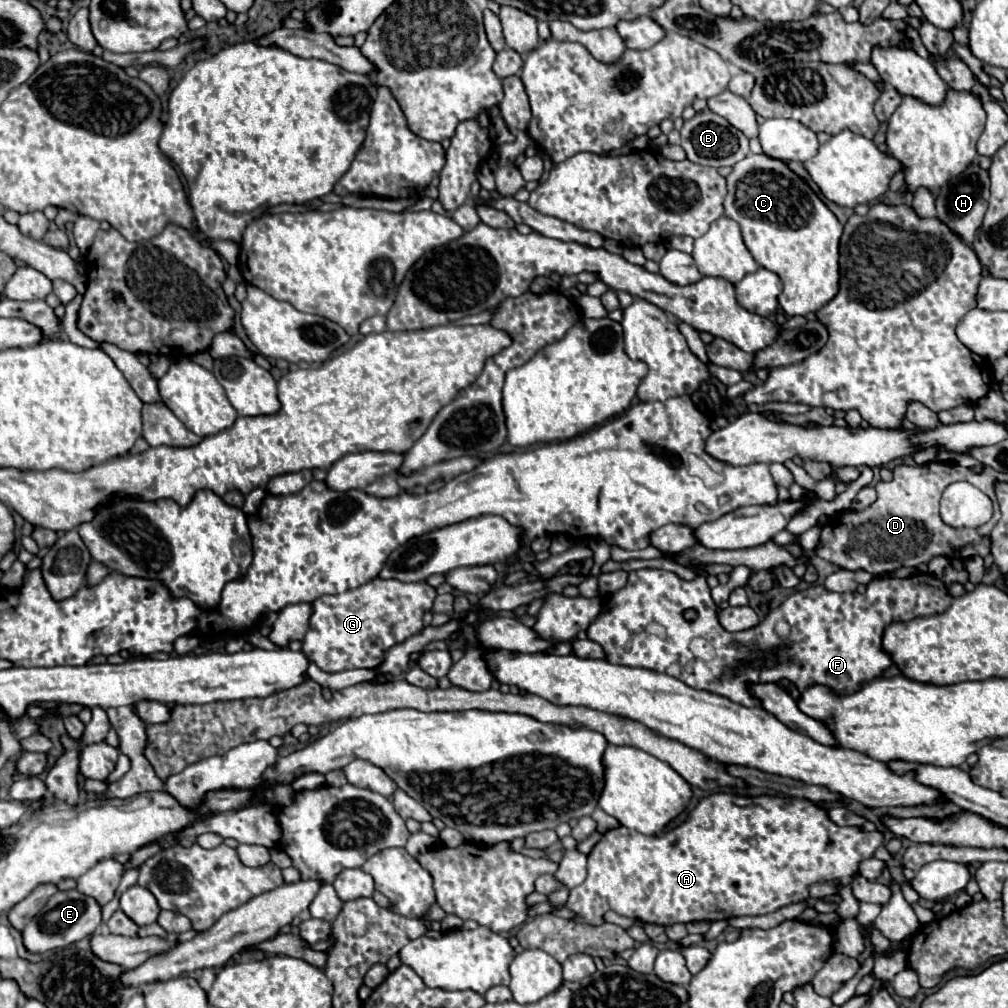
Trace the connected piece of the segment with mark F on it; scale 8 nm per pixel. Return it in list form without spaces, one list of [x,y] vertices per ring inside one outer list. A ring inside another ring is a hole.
[[[643,568],[643,570],[629,572],[627,586],[607,598],[607,612],[603,612],[589,626],[587,634],[593,642],[603,646],[603,650],[607,652],[607,660],[613,664],[663,672],[685,682],[691,688],[721,694],[741,706],[761,706],[759,698],[751,694],[753,684],[777,684],[781,680],[789,680],[797,686],[799,692],[815,684],[827,686],[843,696],[857,692],[863,684],[875,680],[883,670],[891,666],[891,662],[883,662],[885,656],[881,652],[881,634],[887,624],[945,612],[951,600],[953,598],[947,586],[931,574],[913,574],[903,580],[899,578],[871,580],[863,594],[861,592],[835,594],[835,592],[827,592],[819,584],[811,584],[807,590],[795,592],[779,608],[771,610],[769,616],[755,628],[743,632],[727,632],[717,620],[717,604],[711,598],[711,588],[703,574],[697,574],[693,580],[683,580],[675,572]],[[691,608],[697,612],[695,620],[687,620],[683,616],[683,612]],[[779,620],[785,620],[791,626],[787,638],[781,638],[775,632]],[[695,638],[703,638],[715,648],[713,660],[701,660],[691,652],[689,646]]]

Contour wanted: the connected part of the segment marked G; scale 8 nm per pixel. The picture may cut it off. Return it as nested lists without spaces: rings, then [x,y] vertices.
[[[375,578],[355,590],[317,598],[311,608],[309,630],[303,638],[303,652],[325,672],[347,668],[375,668],[387,648],[407,640],[423,628],[423,614],[433,608],[435,592],[425,582],[401,582]]]

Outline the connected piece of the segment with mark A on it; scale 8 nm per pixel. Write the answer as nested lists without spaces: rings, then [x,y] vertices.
[[[717,792],[717,794],[711,794],[707,798],[703,798],[687,816],[687,820],[661,834],[661,836],[645,836],[641,832],[635,832],[631,828],[625,828],[625,826],[617,826],[617,828],[611,828],[603,834],[603,838],[593,846],[593,850],[589,852],[587,856],[587,878],[581,886],[573,888],[569,892],[569,898],[565,902],[565,908],[569,908],[575,916],[571,918],[573,922],[579,922],[579,924],[593,924],[593,926],[599,926],[599,924],[605,924],[605,912],[607,910],[615,910],[617,914],[621,916],[627,916],[627,918],[637,918],[639,922],[643,924],[659,924],[659,926],[671,926],[671,924],[677,924],[677,922],[701,922],[701,920],[707,920],[707,922],[715,922],[715,920],[723,920],[723,918],[731,918],[731,916],[763,916],[763,914],[769,914],[769,912],[775,912],[783,906],[789,906],[789,904],[797,904],[797,902],[807,902],[809,900],[809,888],[811,884],[817,884],[817,882],[833,882],[833,884],[839,884],[839,886],[849,886],[855,876],[859,874],[859,864],[867,858],[873,858],[875,856],[875,850],[879,846],[883,846],[885,838],[879,830],[875,832],[863,832],[861,828],[857,826],[837,826],[827,810],[807,798],[781,798],[781,796],[737,796],[737,794],[731,794],[731,792]]]

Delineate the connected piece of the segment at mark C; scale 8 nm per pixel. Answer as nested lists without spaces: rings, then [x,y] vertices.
[[[749,154],[745,160],[735,164],[733,172],[727,176],[727,190],[725,216],[739,222],[743,240],[759,266],[775,272],[781,278],[783,292],[779,296],[779,306],[785,310],[785,314],[805,316],[831,302],[839,292],[839,238],[843,234],[843,226],[819,200],[819,196],[797,174],[793,174],[785,162],[765,154]]]

